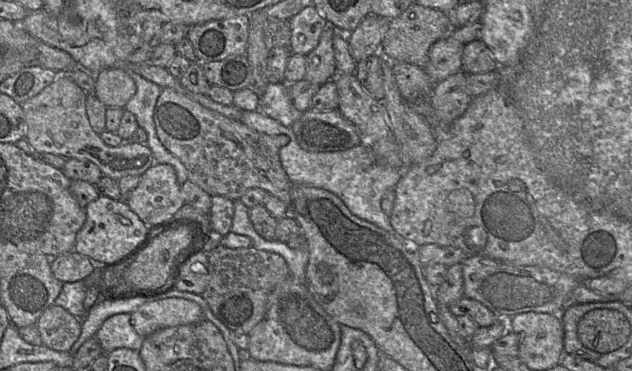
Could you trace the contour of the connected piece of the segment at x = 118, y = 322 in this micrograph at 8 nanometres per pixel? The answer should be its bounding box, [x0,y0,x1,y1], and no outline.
[95,313,145,354]

